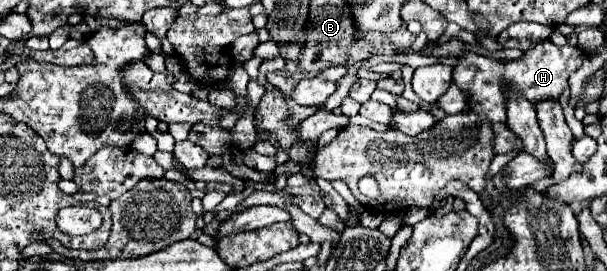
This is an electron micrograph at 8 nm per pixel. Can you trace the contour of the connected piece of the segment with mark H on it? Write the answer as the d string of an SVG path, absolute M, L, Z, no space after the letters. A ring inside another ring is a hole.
M451 40L447 44L435 46L427 44L427 48L433 48L433 56L459 56L459 64L453 70L453 78L457 86L471 96L471 108L477 114L483 114L491 124L493 124L493 142L495 142L495 152L497 154L507 154L513 150L519 150L523 144L515 134L507 128L505 124L505 90L513 90L523 94L531 104L537 104L539 100L547 98L559 98L559 94L567 88L569 74L573 74L585 60L585 52L577 46L555 46L549 40L537 44L535 48L527 50L523 58L511 60L511 62L499 62L495 58L487 56L477 56L473 52L467 52L463 48L463 42Z

